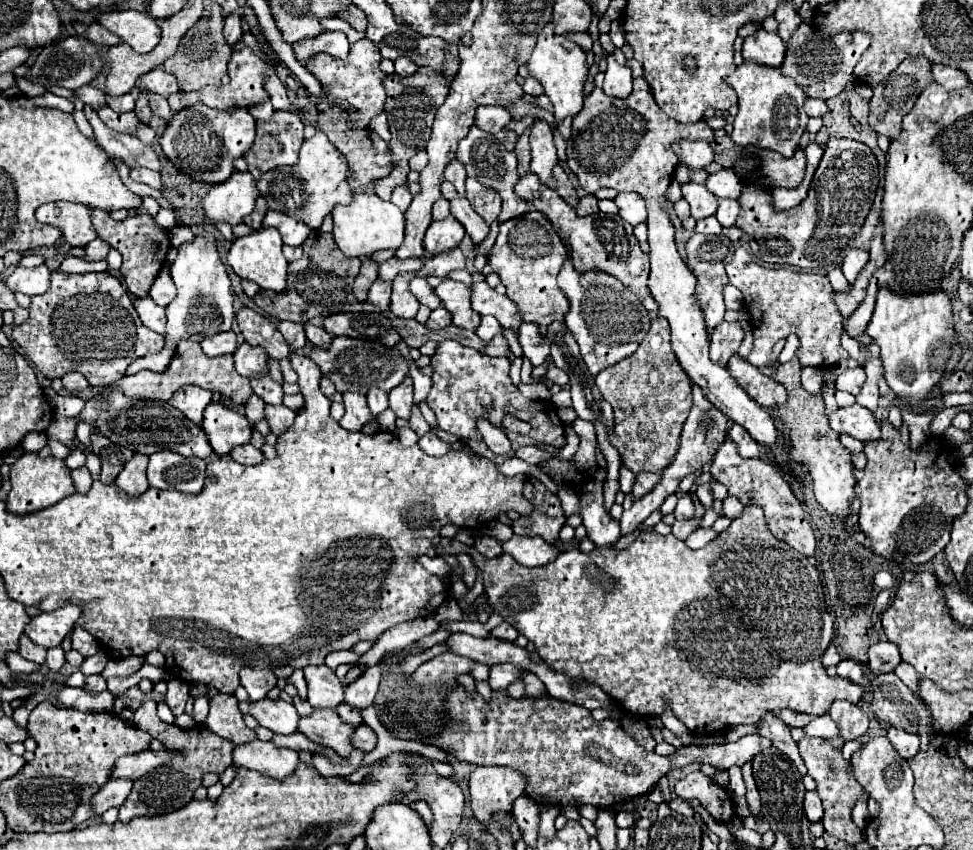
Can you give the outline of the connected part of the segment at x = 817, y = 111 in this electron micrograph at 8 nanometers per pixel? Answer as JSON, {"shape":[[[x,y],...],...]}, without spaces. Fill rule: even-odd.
{"shape":[[[806,99],[804,111],[810,117],[824,117],[826,115],[826,103],[822,99]]]}

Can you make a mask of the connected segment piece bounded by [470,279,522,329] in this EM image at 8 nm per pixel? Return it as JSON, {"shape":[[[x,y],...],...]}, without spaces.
{"shape":[[[476,281],[470,285],[472,293],[472,309],[480,315],[494,315],[502,327],[516,329],[522,323],[522,317],[518,315],[518,307],[512,299],[506,295],[498,295],[492,287],[488,287],[486,281]]]}

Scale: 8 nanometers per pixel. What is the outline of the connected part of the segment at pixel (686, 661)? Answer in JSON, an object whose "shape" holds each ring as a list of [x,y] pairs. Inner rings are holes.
{"shape":[[[746,505],[742,515],[736,517],[726,531],[716,535],[706,547],[702,549],[690,549],[684,541],[676,539],[674,535],[656,535],[654,531],[642,531],[640,537],[624,551],[616,551],[614,547],[598,547],[592,553],[582,553],[580,549],[570,549],[564,551],[556,557],[556,561],[542,565],[542,567],[524,567],[518,565],[510,555],[498,555],[494,559],[482,557],[476,547],[468,547],[456,539],[442,539],[438,547],[438,555],[442,553],[452,553],[456,555],[458,551],[468,553],[474,563],[482,569],[484,575],[484,591],[488,595],[488,603],[492,605],[494,611],[504,615],[504,621],[508,621],[512,627],[518,629],[520,635],[524,635],[528,641],[536,645],[536,651],[544,659],[548,667],[552,667],[558,673],[564,673],[568,677],[574,677],[576,681],[586,681],[598,685],[604,693],[608,693],[618,707],[634,717],[654,717],[662,715],[666,707],[672,709],[672,713],[692,731],[698,735],[712,735],[712,731],[722,731],[726,727],[734,725],[754,725],[766,711],[776,711],[776,709],[792,709],[798,713],[806,715],[824,715],[830,707],[830,701],[834,699],[846,699],[850,703],[858,703],[862,697],[862,687],[852,687],[850,681],[832,681],[822,665],[822,655],[826,647],[832,641],[834,635],[834,623],[830,613],[826,611],[824,605],[824,589],[820,583],[820,571],[816,565],[812,565],[812,575],[810,575],[810,561],[802,553],[794,553],[790,545],[784,541],[778,541],[766,527],[764,513],[760,505]],[[680,615],[680,641],[676,635],[676,619]]]}

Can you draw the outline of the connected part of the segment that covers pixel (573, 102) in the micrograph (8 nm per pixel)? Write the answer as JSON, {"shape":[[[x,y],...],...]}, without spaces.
{"shape":[[[548,23],[544,27],[544,31],[540,33],[538,43],[536,43],[526,67],[528,67],[530,75],[542,83],[544,93],[552,101],[556,123],[560,123],[564,117],[576,117],[582,111],[582,105],[584,105],[582,87],[584,87],[586,77],[588,77],[586,55],[576,43],[572,43],[564,35],[554,35],[552,23]]]}

